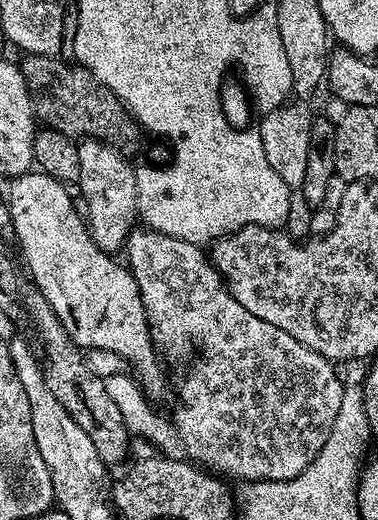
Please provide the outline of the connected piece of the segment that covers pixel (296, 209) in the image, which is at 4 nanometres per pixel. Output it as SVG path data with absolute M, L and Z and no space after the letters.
M293 102L287 106L285 117L280 115L263 116L264 118L258 124L260 132L260 140L262 141L263 152L266 153L266 161L270 167L274 169L274 173L278 173L282 177L282 181L286 182L289 190L292 190L290 199L290 209L287 210L287 217L284 222L284 230L292 239L305 240L311 236L310 217L313 208L310 207L303 194L298 190L305 180L307 152L309 148L309 129L312 121L307 114L303 114L299 110L299 102Z

